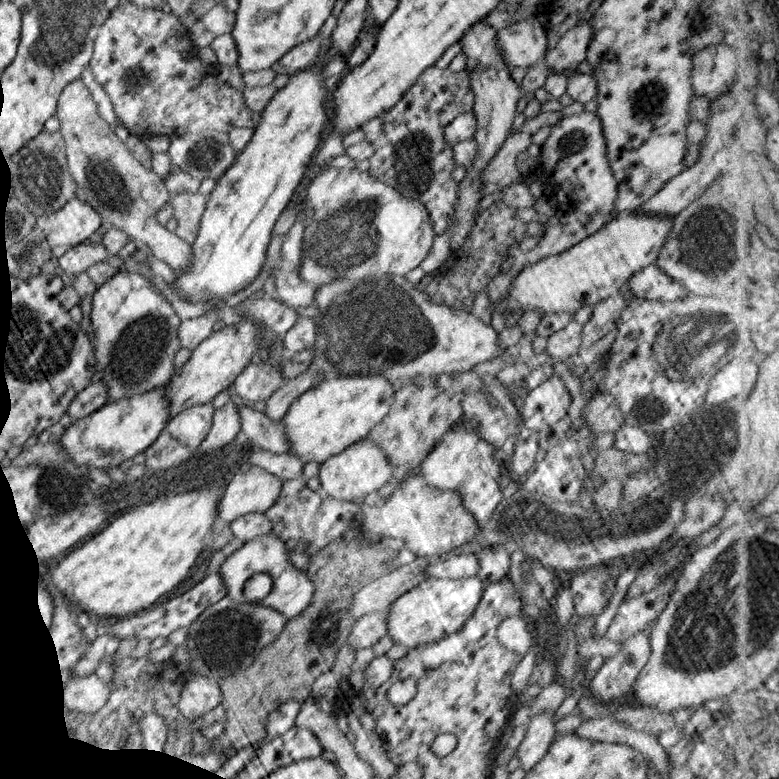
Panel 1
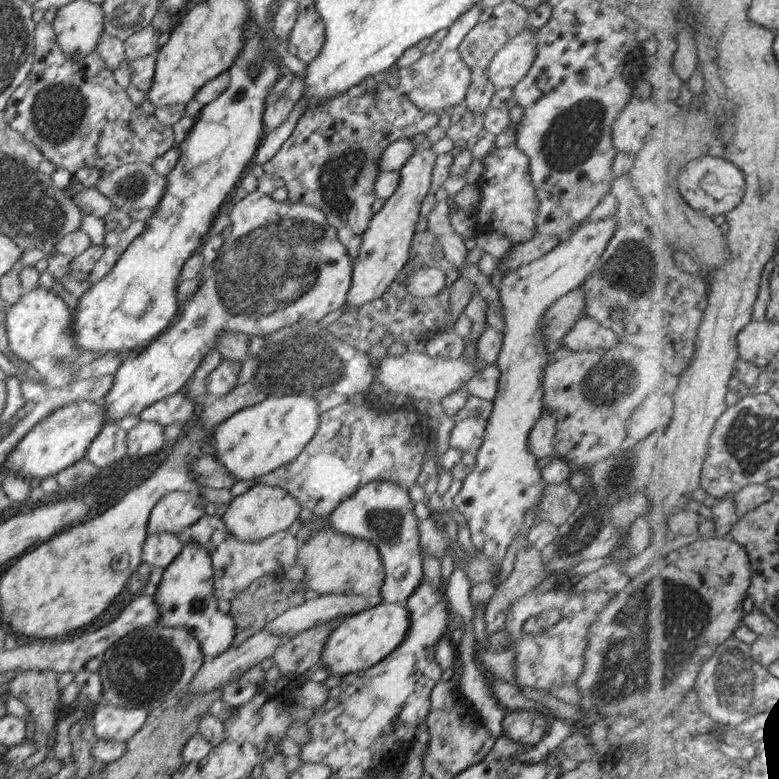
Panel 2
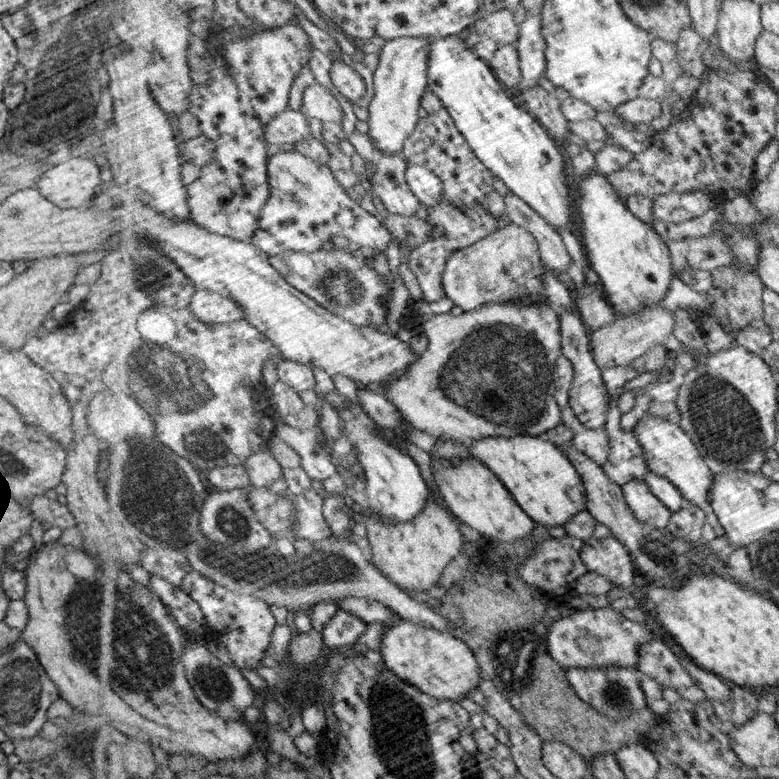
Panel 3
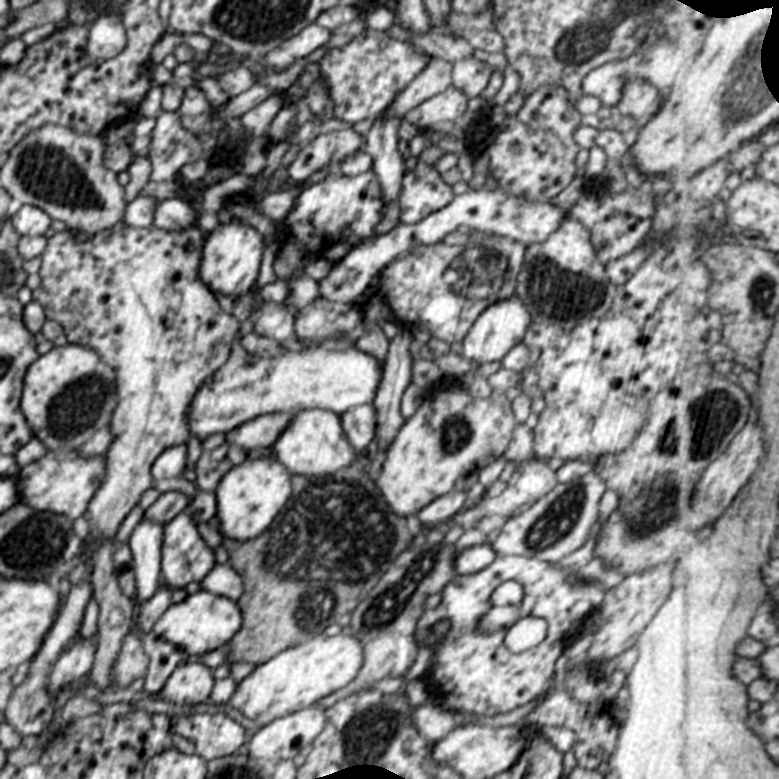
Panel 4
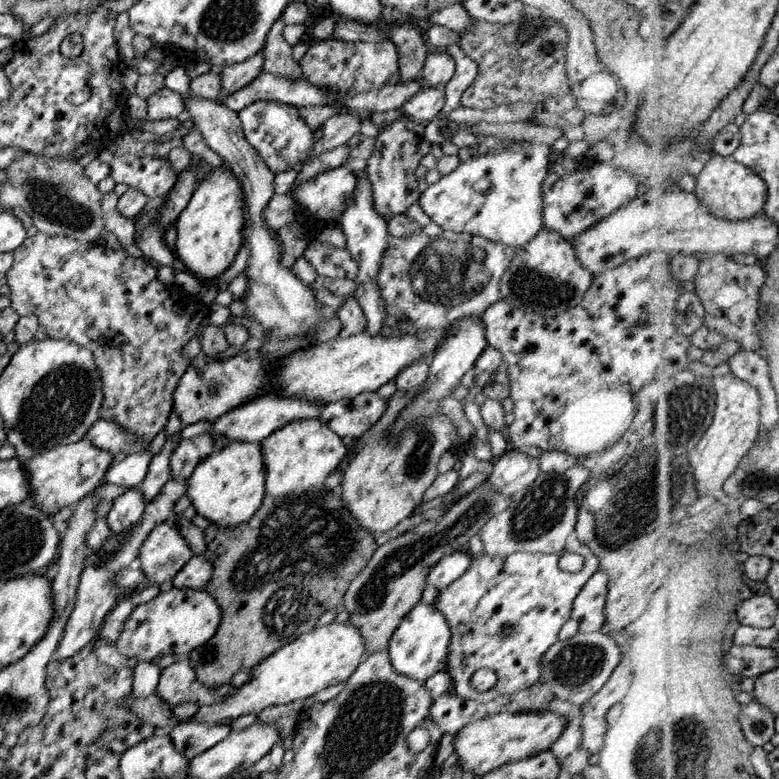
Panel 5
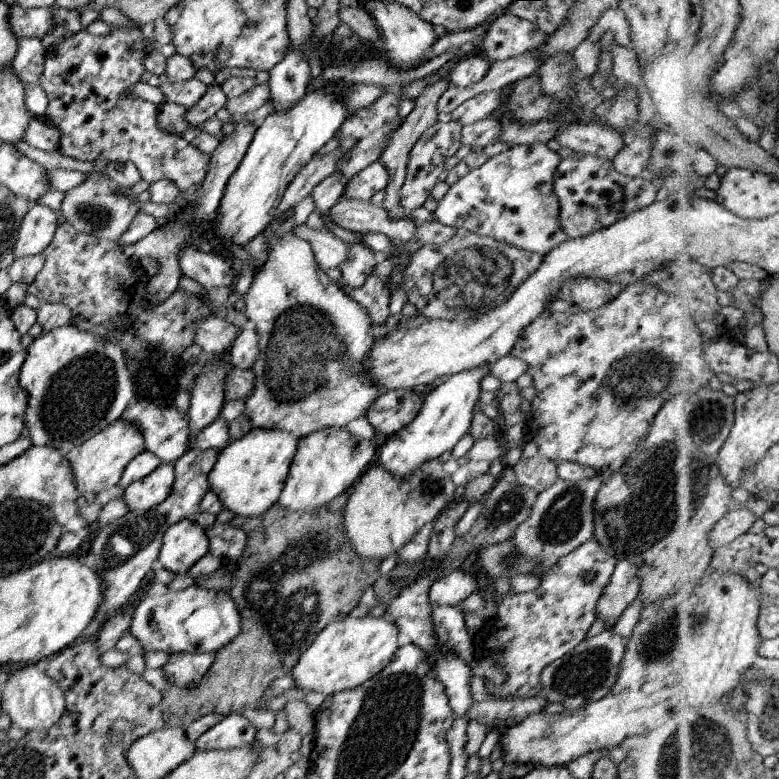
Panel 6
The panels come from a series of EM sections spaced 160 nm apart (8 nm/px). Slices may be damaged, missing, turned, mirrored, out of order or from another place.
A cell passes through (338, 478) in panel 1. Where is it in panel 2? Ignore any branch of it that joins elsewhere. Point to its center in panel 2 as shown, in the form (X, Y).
(264, 510)

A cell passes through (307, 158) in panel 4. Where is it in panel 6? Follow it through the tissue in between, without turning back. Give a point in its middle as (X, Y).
(288, 81)

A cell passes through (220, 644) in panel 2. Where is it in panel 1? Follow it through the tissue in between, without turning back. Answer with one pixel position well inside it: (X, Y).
(292, 591)

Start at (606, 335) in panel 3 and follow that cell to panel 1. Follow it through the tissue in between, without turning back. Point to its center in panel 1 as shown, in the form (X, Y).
(106, 177)

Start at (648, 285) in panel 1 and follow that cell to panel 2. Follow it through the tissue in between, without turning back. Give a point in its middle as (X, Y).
(585, 335)

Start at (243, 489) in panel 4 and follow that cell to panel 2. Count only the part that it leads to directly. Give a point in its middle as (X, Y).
(264, 436)

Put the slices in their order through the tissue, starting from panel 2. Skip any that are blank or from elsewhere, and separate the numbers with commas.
2, 1, 3, 6, 5, 4

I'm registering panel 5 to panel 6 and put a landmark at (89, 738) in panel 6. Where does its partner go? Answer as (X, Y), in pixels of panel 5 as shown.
(73, 741)

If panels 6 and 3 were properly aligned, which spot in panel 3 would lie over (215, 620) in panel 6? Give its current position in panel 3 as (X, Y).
(575, 642)

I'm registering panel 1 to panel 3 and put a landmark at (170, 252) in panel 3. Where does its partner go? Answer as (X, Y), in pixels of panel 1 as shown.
(698, 219)

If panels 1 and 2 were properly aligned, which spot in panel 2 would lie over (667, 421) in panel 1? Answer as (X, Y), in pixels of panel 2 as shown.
(584, 456)

